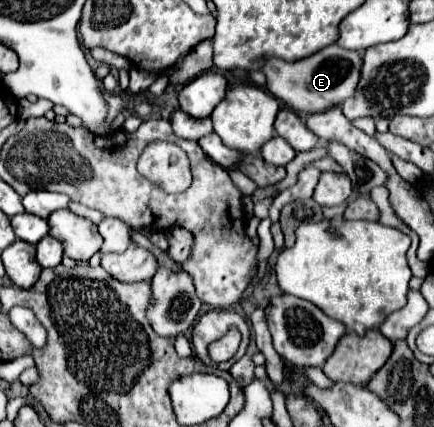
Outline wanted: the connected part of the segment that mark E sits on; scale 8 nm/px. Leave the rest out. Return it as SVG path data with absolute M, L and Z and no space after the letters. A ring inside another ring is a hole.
M333 43L301 61L289 63L283 59L269 59L263 67L263 73L267 77L267 89L287 107L301 113L319 113L337 107L345 99L355 95L361 77L361 63L363 57L359 51L343 49L337 43Z

